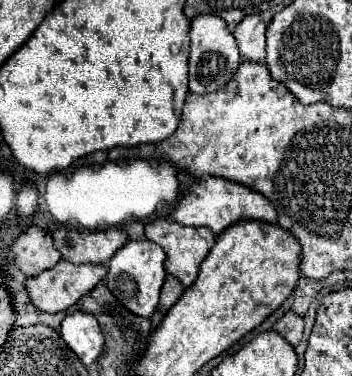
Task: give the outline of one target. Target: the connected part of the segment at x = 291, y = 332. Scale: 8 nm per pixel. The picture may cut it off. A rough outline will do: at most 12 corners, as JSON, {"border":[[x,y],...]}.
{"border":[[289,310],[273,330],[291,346],[303,336],[303,318]]}

